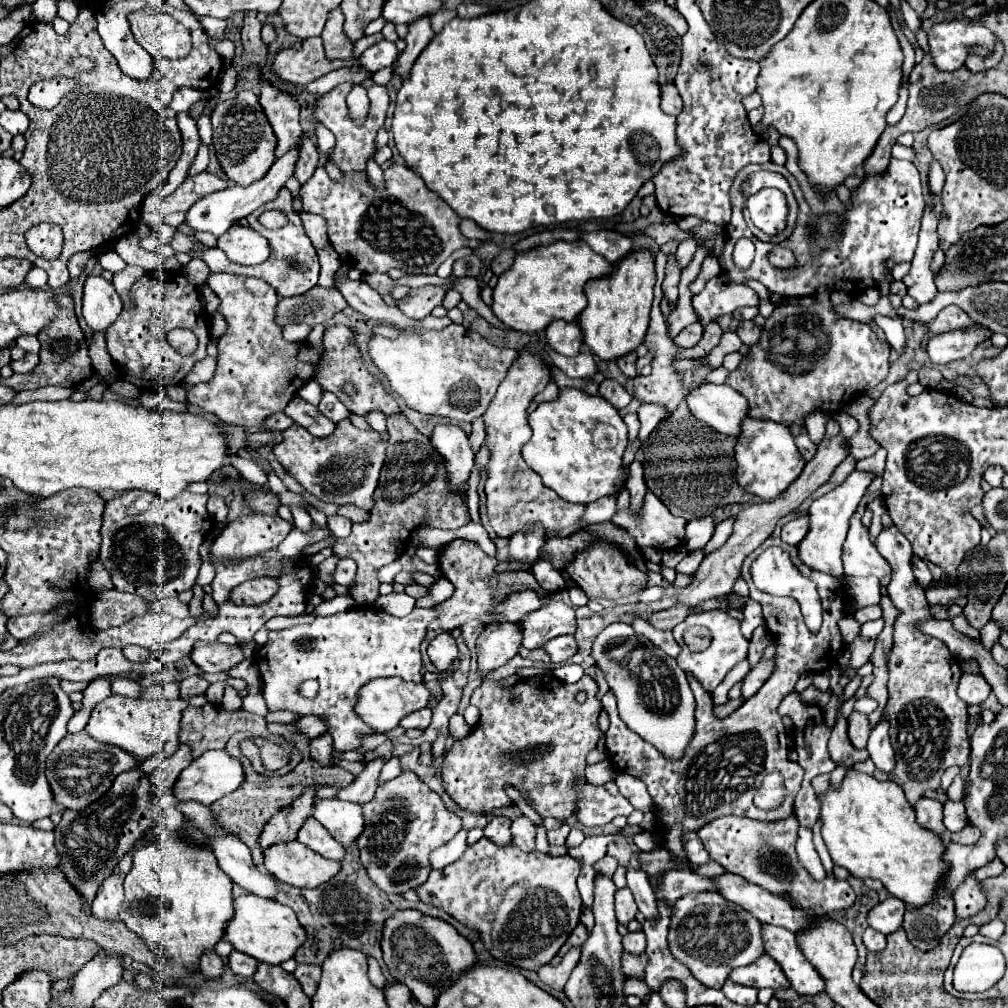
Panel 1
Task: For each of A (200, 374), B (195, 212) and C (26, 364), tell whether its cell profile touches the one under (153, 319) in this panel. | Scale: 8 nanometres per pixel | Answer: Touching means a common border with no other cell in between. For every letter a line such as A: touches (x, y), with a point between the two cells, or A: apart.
A: touches (191, 369)
B: apart
C: apart

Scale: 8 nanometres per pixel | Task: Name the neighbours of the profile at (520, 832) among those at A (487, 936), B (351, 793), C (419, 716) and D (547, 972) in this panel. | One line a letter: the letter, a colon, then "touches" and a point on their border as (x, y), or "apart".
A: touches (522, 849)
B: apart
C: apart
D: apart

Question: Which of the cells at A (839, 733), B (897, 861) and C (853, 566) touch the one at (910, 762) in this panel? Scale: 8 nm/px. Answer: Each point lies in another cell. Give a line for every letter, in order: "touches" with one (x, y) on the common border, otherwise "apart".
A: apart
B: touches (902, 791)
C: touches (884, 558)

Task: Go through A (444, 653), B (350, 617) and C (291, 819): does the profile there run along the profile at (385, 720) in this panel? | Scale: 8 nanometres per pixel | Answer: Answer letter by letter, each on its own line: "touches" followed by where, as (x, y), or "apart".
A: apart
B: touches (368, 682)
C: apart

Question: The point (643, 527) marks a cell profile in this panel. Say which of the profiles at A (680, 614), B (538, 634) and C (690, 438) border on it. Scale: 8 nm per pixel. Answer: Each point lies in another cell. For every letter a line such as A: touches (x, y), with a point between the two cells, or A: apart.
A: apart
B: apart
C: touches (666, 506)

